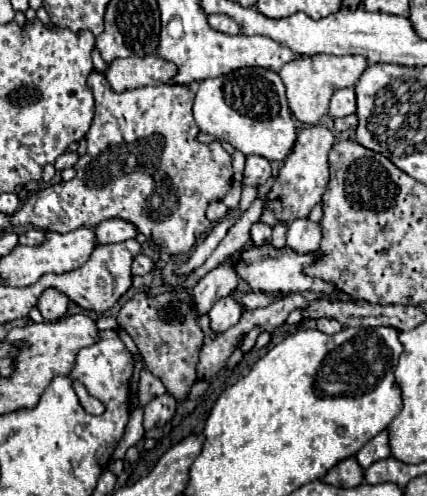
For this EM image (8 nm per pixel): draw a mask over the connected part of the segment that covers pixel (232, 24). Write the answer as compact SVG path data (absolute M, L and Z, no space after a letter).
M210 15L208 17L208 25L220 33L226 33L226 35L238 35L240 33L240 27L234 19L230 19L228 15Z

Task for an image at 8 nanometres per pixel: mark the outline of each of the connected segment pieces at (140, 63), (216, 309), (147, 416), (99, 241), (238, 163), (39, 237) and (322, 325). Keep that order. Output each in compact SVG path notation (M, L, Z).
M150 55L150 57L128 57L114 59L106 65L104 77L116 93L132 91L146 85L170 83L176 75L176 65Z
M224 297L224 299L216 301L214 307L208 311L210 329L216 335L220 335L226 329L230 329L232 325L236 325L240 321L240 315L242 315L242 307L232 297Z
M168 393L154 397L146 407L144 407L144 429L154 429L164 423L168 423L176 411L176 399Z
M106 219L94 231L96 231L96 245L122 243L122 241L134 239L138 235L138 229L124 219Z
M236 151L232 155L232 165L234 165L234 181L242 183L242 173L244 173L244 161L246 161L246 155Z
M30 229L30 231L26 231L26 233L20 235L20 243L22 245L40 245L44 241L44 235L46 233L42 229L40 231L38 229Z
M322 317L322 319L316 321L316 329L322 331L322 333L328 333L328 335L334 335L334 333L338 333L338 331L342 329L342 325L340 325L336 319L326 319L326 317Z

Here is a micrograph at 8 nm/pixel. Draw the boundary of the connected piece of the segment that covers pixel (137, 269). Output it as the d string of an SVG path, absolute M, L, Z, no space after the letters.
M136 255L136 259L132 259L132 273L134 275L146 275L150 273L154 267L154 261L148 259L146 255Z

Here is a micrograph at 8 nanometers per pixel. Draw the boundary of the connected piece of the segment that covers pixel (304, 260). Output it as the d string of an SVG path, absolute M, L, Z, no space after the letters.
M266 243L262 247L250 245L244 247L240 251L238 257L232 257L232 265L236 275L246 281L250 285L252 291L262 291L262 293L302 293L302 291L314 291L314 293L340 293L340 289L328 281L316 279L316 277L308 277L304 273L304 267L312 265L318 259L316 251L308 251L308 253L296 253L292 251L288 245L284 245L282 249L276 249L272 243Z

